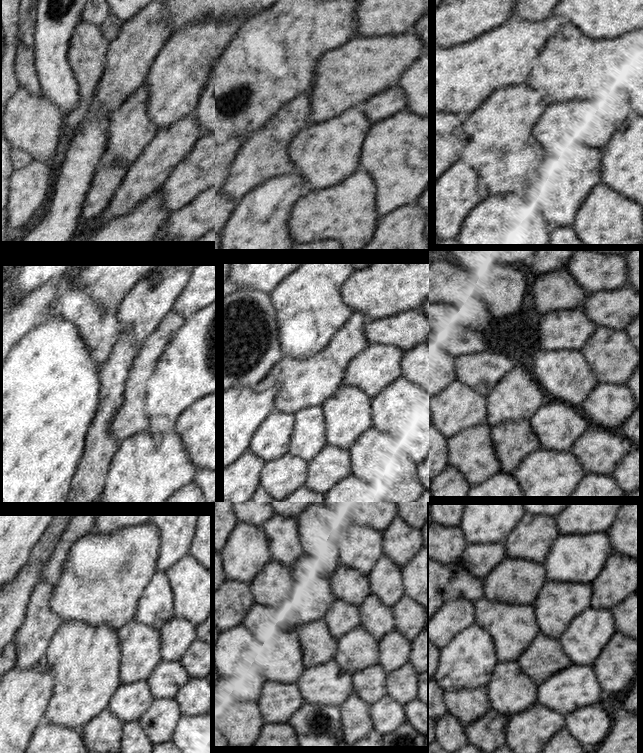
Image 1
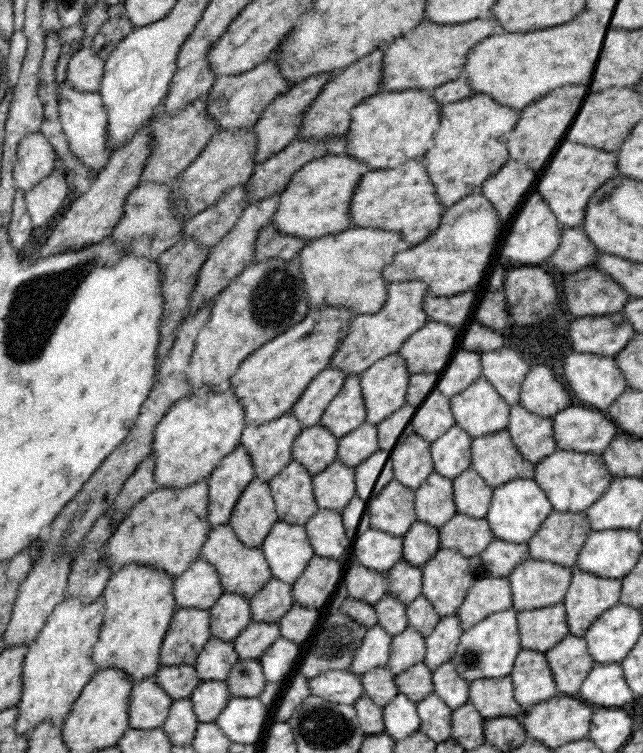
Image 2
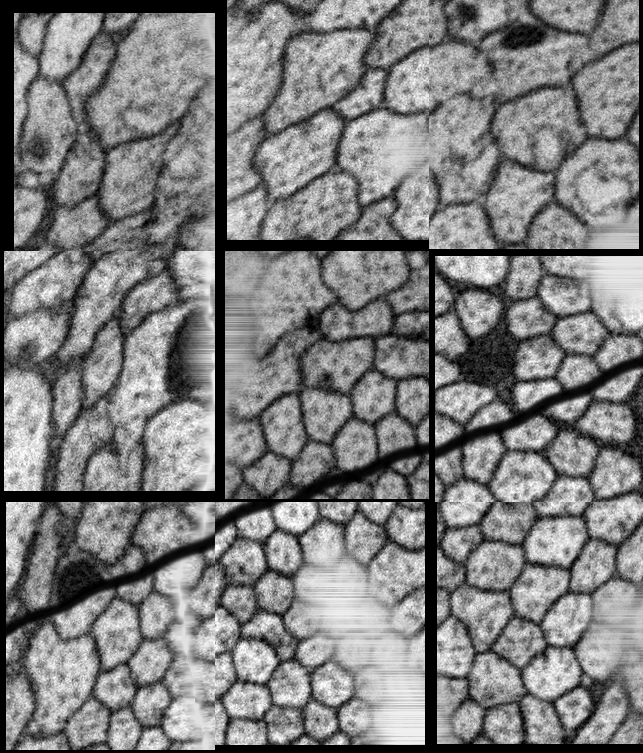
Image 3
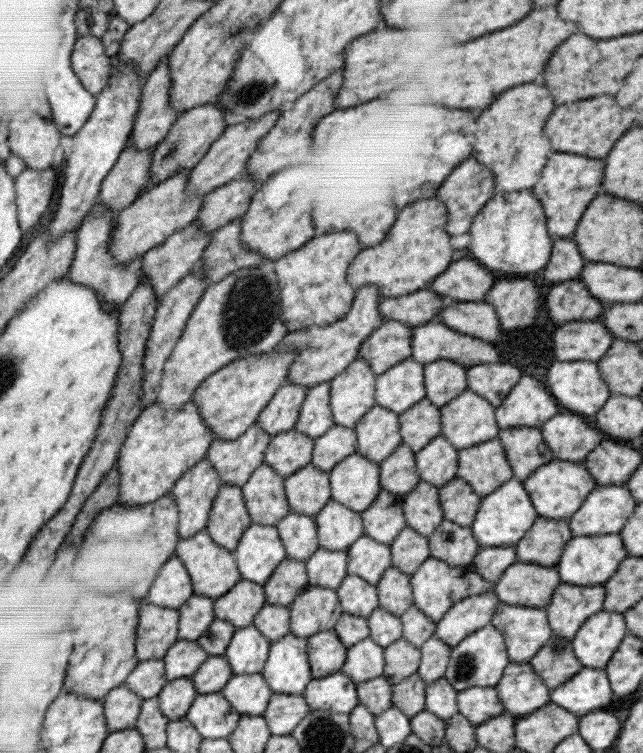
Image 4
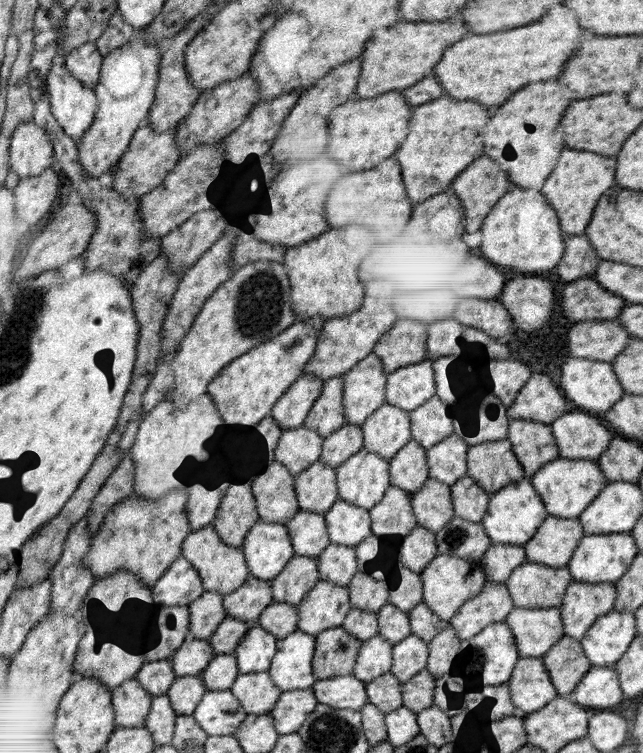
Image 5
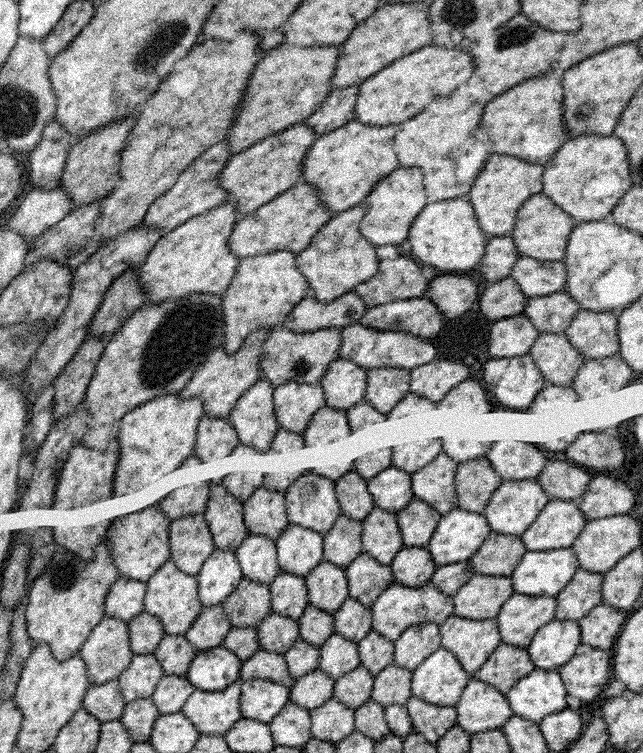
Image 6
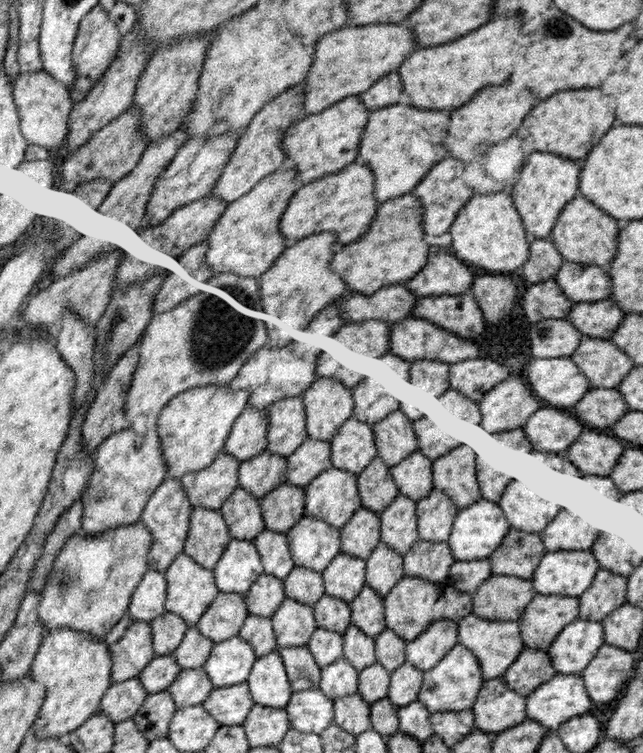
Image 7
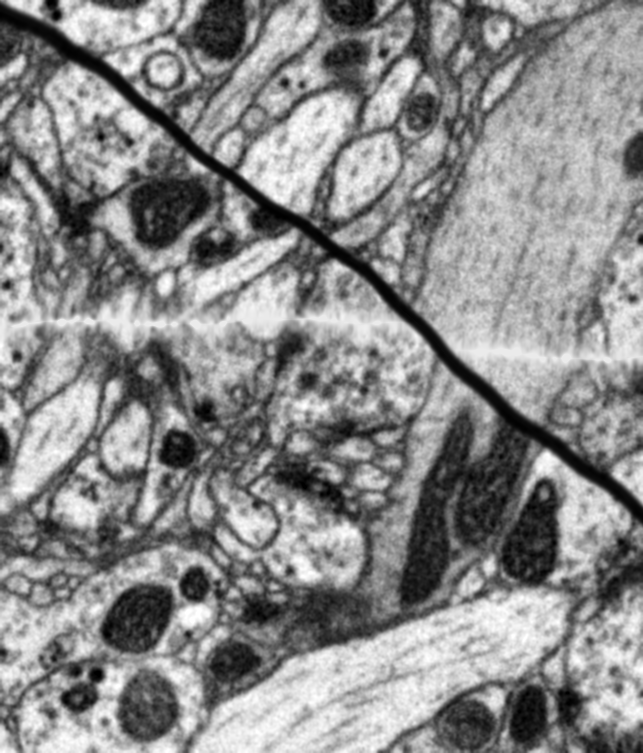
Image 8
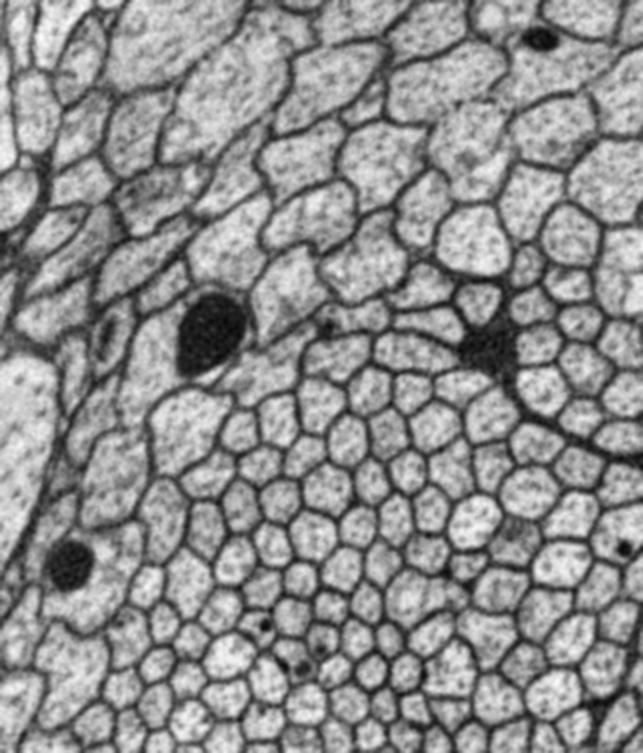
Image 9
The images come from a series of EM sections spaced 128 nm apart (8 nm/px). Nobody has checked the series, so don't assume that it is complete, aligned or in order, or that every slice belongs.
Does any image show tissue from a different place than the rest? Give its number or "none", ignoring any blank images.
8

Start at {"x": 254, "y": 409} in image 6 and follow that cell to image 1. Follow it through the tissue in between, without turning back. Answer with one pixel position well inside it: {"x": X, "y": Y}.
{"x": 310, "y": 439}

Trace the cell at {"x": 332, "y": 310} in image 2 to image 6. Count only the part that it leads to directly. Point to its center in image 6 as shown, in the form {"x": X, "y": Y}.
{"x": 155, "y": 440}

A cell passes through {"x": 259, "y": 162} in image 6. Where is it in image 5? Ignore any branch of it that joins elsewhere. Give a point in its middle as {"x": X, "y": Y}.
{"x": 365, "y": 132}

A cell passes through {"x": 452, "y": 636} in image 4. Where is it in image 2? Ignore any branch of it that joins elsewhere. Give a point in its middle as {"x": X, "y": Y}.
{"x": 492, "y": 594}

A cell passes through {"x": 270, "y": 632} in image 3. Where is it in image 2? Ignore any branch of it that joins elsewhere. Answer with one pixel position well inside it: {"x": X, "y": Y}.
{"x": 329, "y": 643}

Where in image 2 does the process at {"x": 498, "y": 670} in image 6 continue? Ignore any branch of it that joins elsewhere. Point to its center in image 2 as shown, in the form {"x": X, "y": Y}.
{"x": 570, "y": 662}

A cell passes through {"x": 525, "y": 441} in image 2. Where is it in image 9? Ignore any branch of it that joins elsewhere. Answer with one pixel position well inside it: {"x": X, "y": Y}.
{"x": 493, "y": 463}

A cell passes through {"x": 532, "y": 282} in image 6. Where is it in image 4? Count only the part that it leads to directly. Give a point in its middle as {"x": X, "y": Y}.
{"x": 612, "y": 284}

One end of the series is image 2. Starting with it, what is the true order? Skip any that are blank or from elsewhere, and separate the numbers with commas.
2, 5, 4, 1, 7, 9, 3, 6

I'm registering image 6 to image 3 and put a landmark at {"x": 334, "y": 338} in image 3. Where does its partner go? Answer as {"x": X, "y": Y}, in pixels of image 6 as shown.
{"x": 317, "y": 326}

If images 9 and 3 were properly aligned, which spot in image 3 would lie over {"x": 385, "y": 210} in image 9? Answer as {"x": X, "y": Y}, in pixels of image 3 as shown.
{"x": 400, "y": 197}

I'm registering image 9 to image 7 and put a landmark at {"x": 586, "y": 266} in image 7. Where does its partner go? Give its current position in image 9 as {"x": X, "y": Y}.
{"x": 585, "y": 268}

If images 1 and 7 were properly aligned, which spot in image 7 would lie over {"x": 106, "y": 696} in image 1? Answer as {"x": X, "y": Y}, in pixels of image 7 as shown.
{"x": 106, "y": 693}

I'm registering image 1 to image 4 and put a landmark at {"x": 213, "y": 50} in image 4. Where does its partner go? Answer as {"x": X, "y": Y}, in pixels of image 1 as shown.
{"x": 210, "y": 45}

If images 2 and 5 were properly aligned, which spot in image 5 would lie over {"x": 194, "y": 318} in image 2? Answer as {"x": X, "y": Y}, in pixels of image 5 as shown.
{"x": 189, "y": 316}

